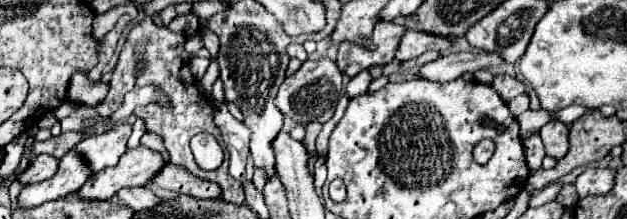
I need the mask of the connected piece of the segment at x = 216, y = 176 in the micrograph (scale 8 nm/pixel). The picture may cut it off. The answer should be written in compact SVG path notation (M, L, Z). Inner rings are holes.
M143 17L129 33L123 49L121 49L121 55L119 55L119 61L113 69L113 77L109 81L109 91L107 91L107 97L95 105L95 111L101 115L101 117L109 117L121 103L123 103L123 97L127 91L131 89L137 89L137 87L145 87L145 85L153 85L157 89L161 89L167 97L169 97L169 103L171 105L161 105L161 103L149 103L149 105L143 105L143 107L137 107L137 111L133 111L137 117L143 117L147 121L147 127L149 131L157 133L163 143L165 143L165 149L169 151L171 155L171 161L175 165L181 165L181 167L187 167L191 173L203 177L203 179L211 179L215 183L221 185L223 189L223 199L225 201L231 201L231 203L243 203L243 185L241 181L233 179L227 171L227 165L229 165L229 152L213 123L213 107L209 103L209 99L199 91L199 85L197 85L197 79L191 75L189 71L189 53L183 49L185 45L185 35L179 35L179 33L173 33L165 27L159 27L153 23L151 17ZM151 107L157 107L155 115L153 115L153 129L151 129ZM197 133L211 133L215 135L215 139L219 141L224 151L224 161L221 163L221 167L217 171L201 171L201 167L197 167L197 163L193 161L193 153L189 149L189 139Z

